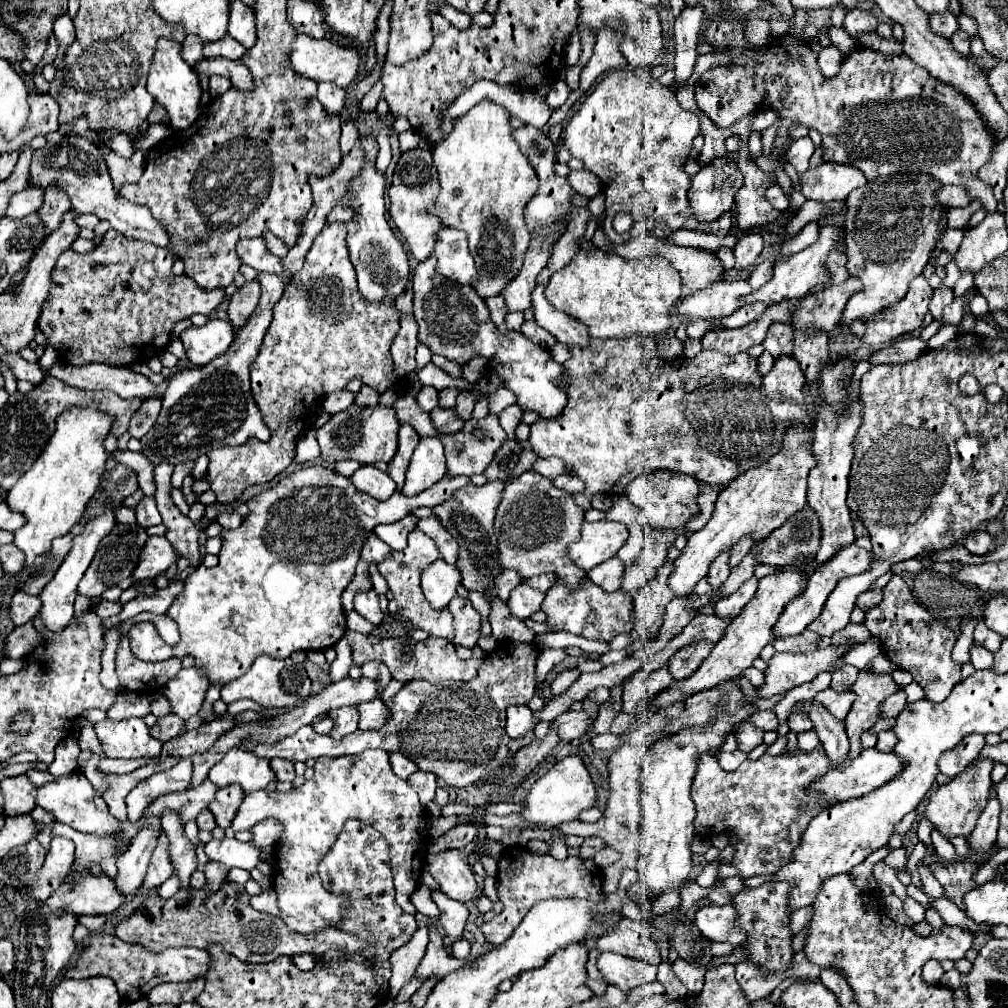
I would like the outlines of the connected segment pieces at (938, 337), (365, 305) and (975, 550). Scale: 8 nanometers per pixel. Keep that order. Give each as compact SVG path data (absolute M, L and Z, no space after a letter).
M944 324L944 326L928 340L928 348L930 348L930 350L942 348L948 340L952 340L952 338L956 336L956 332L958 332L958 326L954 326L954 324Z
M332 222L328 224L314 240L310 252L306 254L304 268L292 278L286 286L282 298L274 306L274 320L266 332L266 338L260 346L258 358L250 364L252 378L252 396L262 412L262 420L270 428L270 440L262 442L250 438L242 446L222 446L208 454L208 476L210 488L216 492L218 502L234 502L240 492L252 484L270 482L276 474L288 468L296 454L296 438L310 422L316 420L320 402L324 394L332 390L342 390L354 376L360 376L364 384L376 388L380 394L390 386L402 386L404 380L398 380L390 374L392 358L390 346L398 334L400 312L394 308L394 300L386 302L364 302L356 286L356 270L348 258L346 246L346 224Z
M974 532L968 538L964 538L964 546L972 554L986 554L992 546L992 538L988 532Z

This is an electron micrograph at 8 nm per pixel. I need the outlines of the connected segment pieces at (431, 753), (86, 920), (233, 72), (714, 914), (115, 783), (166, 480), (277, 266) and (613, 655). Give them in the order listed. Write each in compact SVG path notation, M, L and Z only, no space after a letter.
M512 642L504 644L502 648L498 646L480 666L478 678L470 682L444 682L444 686L434 686L426 680L410 680L390 702L386 702L392 716L382 732L356 730L342 740L334 740L328 734L318 734L314 726L308 724L286 738L278 738L278 742L274 744L244 738L240 742L240 748L260 758L280 756L306 762L308 758L360 754L366 748L382 746L386 752L400 750L402 754L412 758L420 770L432 772L446 784L462 788L478 782L510 760L506 708L515 704L527 705L534 696L536 656L536 644Z
M80 916L78 922L84 924L90 932L96 932L96 930L100 930L100 928L104 926L106 918L104 918L104 916Z
M204 58L194 68L200 74L220 74L230 78L232 86L238 90L254 90L254 80L250 78L250 70L244 66L242 60L228 60L228 58Z
M710 904L696 912L696 926L708 940L742 946L748 936L736 926L736 920L738 920L738 912L732 904L726 906Z
M93 754L84 768L82 768L82 772L96 790L103 791L102 798L107 803L110 814L120 821L124 821L127 818L125 799L128 792L130 792L138 782L146 780L156 772L168 770L168 768L178 763L171 761L171 757L166 754L162 754L158 762L151 762L130 772L130 774L119 776L118 774L101 773L97 768L99 760L99 755Z
M164 460L154 468L154 482L156 482L156 504L162 516L164 526L168 528L166 538L170 544L178 550L180 556L188 558L190 564L196 568L200 566L200 554L198 554L198 536L200 532L212 522L206 516L198 522L192 522L186 514L182 514L171 498L171 476L174 465Z
M262 236L260 238L244 238L242 242L238 242L236 252L244 264L252 266L258 272L270 272L270 274L284 272L282 260L266 248L266 240Z
M632 644L630 646L626 646L624 650L618 650L618 652L606 652L606 654L602 654L598 660L606 666L606 664L614 664L614 662L620 662L620 660L624 660L626 656L630 656L632 654Z

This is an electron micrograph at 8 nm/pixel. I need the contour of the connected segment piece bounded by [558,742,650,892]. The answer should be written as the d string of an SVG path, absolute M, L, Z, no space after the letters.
M642 742L642 744L622 744L618 750L612 752L612 756L608 758L608 766L610 766L610 798L608 798L608 808L604 810L604 816L594 822L594 824L586 824L580 820L574 822L564 822L558 828L566 834L578 834L578 836L598 836L602 838L608 846L616 848L622 858L620 862L612 864L610 868L604 870L606 880L604 880L604 892L614 892L614 872L622 872L624 868L634 868L638 870L638 858L640 858L640 834L638 834L638 824L640 824L640 806L638 806L638 794L640 794L640 774L642 774L642 758L646 754L646 750L650 750L650 742Z

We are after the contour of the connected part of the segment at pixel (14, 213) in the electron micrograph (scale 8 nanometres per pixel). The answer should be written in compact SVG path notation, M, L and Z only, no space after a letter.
M30 186L18 194L14 194L8 202L8 208L6 208L6 218L24 218L26 214L32 214L36 212L40 206L42 206L42 198L44 198L44 192L42 188L36 188L36 186Z

